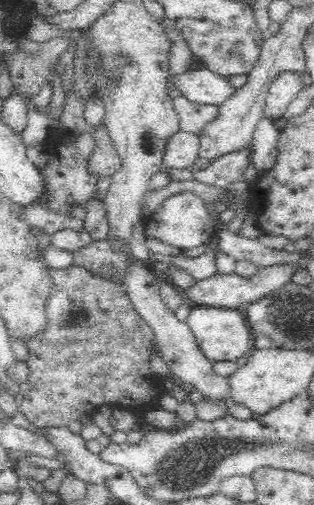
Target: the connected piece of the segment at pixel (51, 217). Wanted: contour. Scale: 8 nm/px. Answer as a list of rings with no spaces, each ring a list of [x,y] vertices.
[[[30,205],[20,209],[18,220],[24,222],[26,226],[30,226],[30,229],[44,230],[51,236],[64,229],[72,230],[78,234],[85,230],[82,219],[73,219],[69,214],[56,213],[38,205]]]

